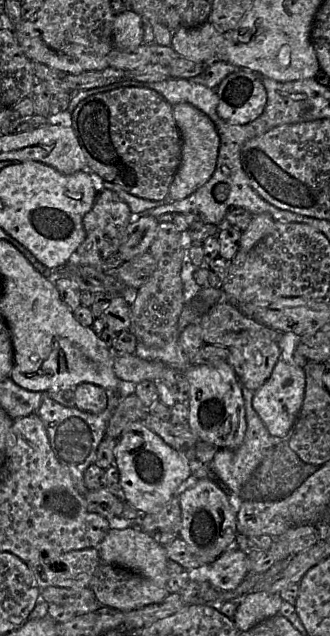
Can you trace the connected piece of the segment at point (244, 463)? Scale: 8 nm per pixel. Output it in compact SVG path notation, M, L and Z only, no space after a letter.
M242 385L243 398L245 402L247 429L242 444L236 449L220 448L211 461L214 473L226 484L227 488L234 494L240 496L241 490L253 472L262 461L272 453L274 448L287 438L271 435L256 411L253 408L253 397L255 391Z

